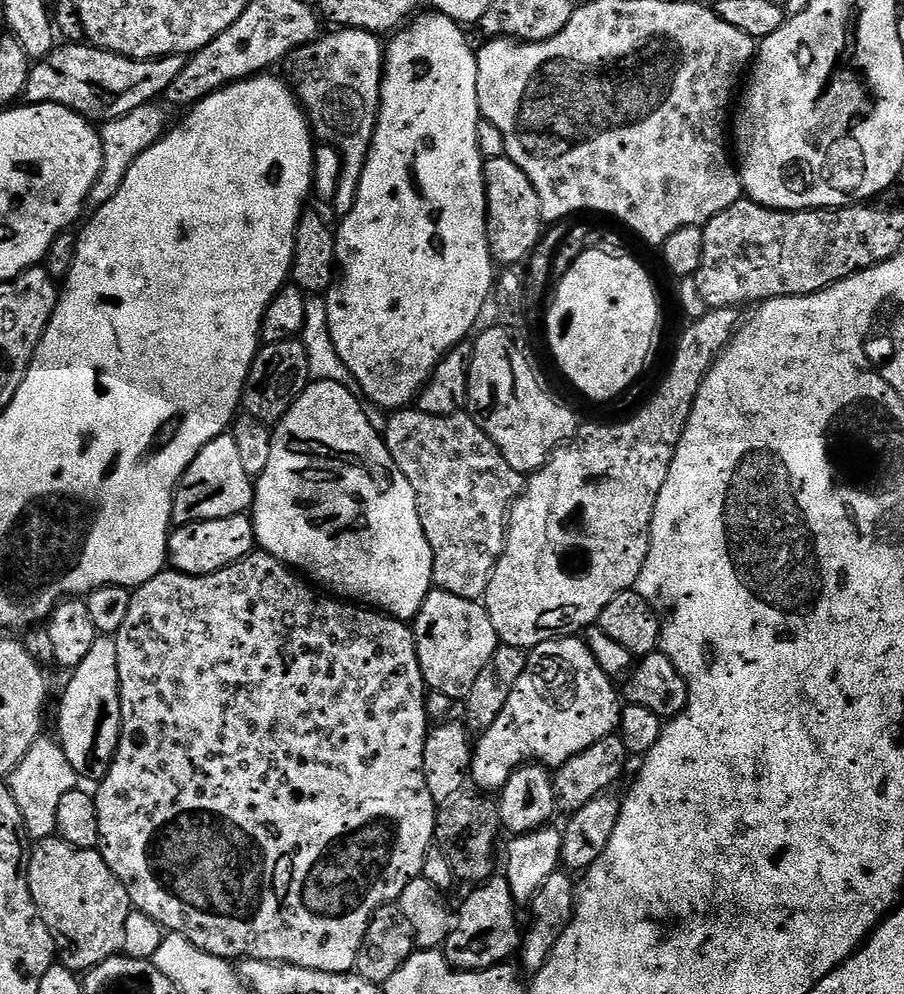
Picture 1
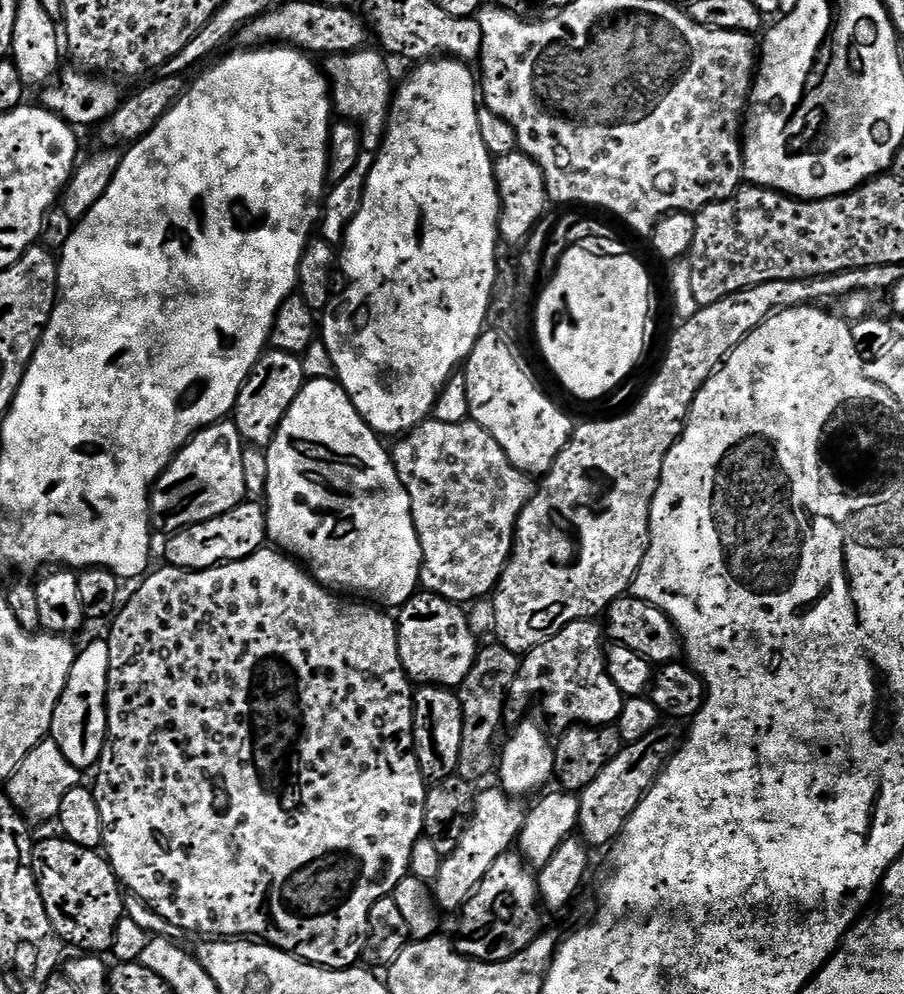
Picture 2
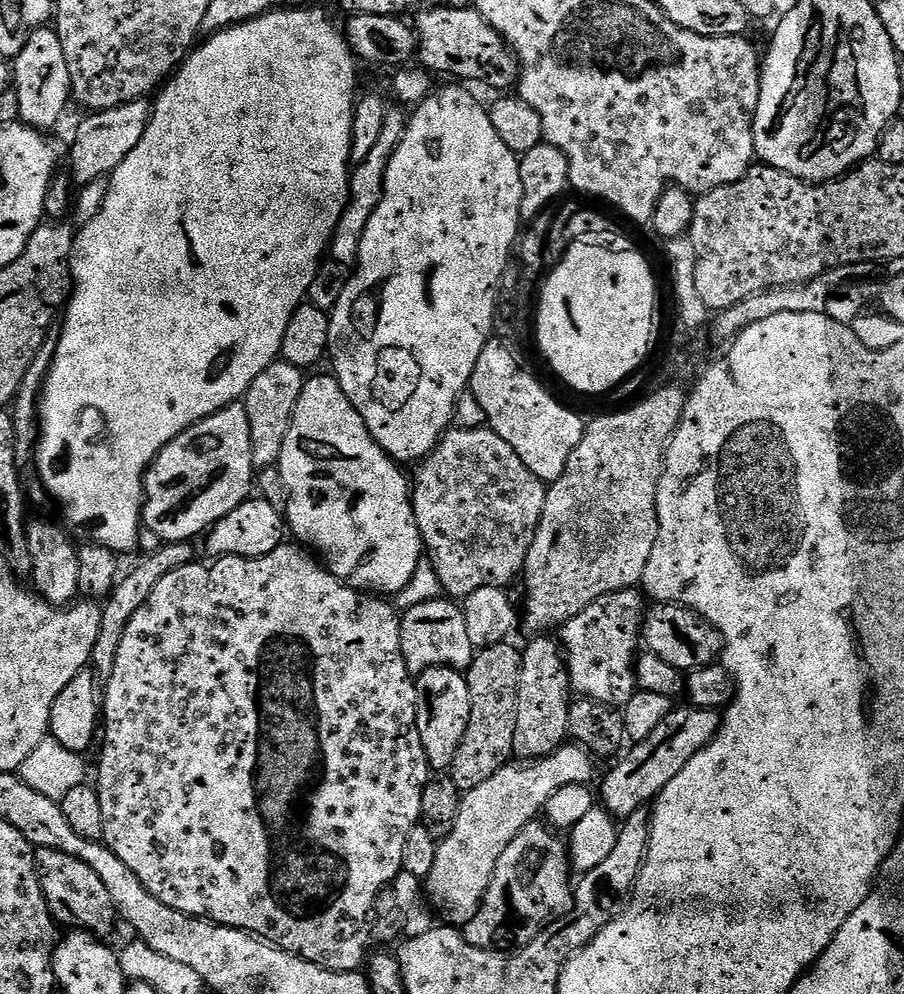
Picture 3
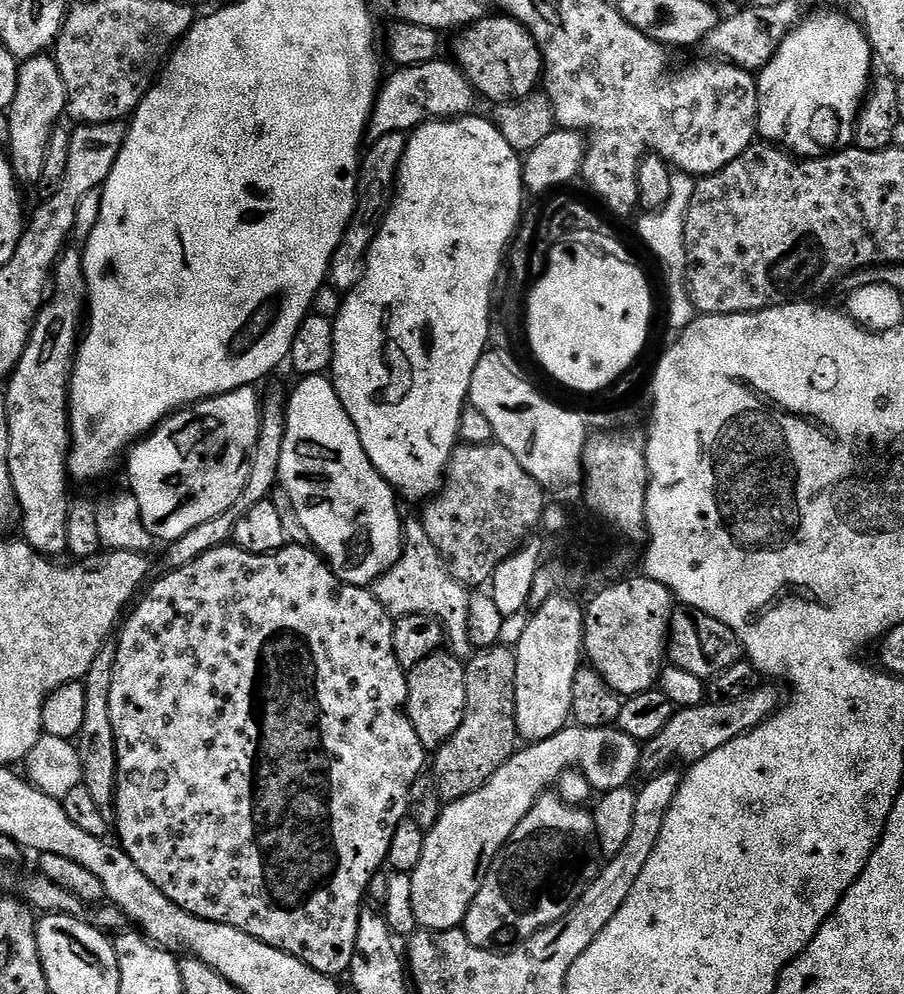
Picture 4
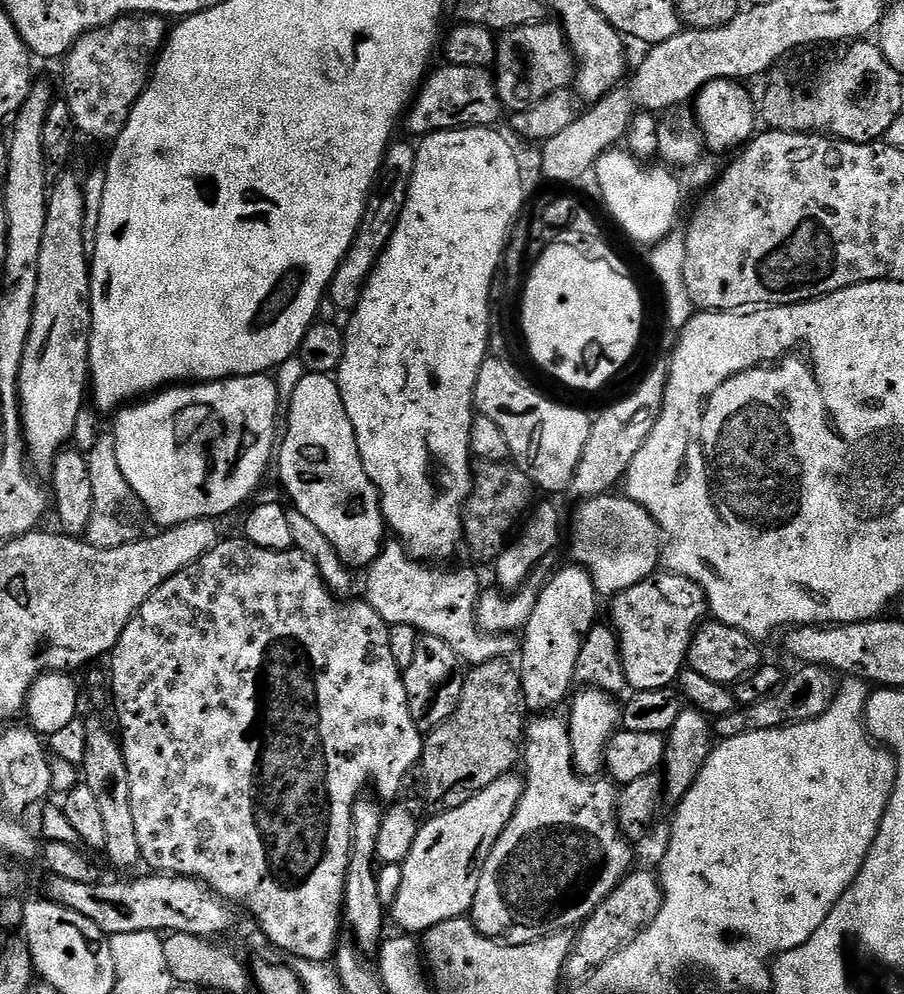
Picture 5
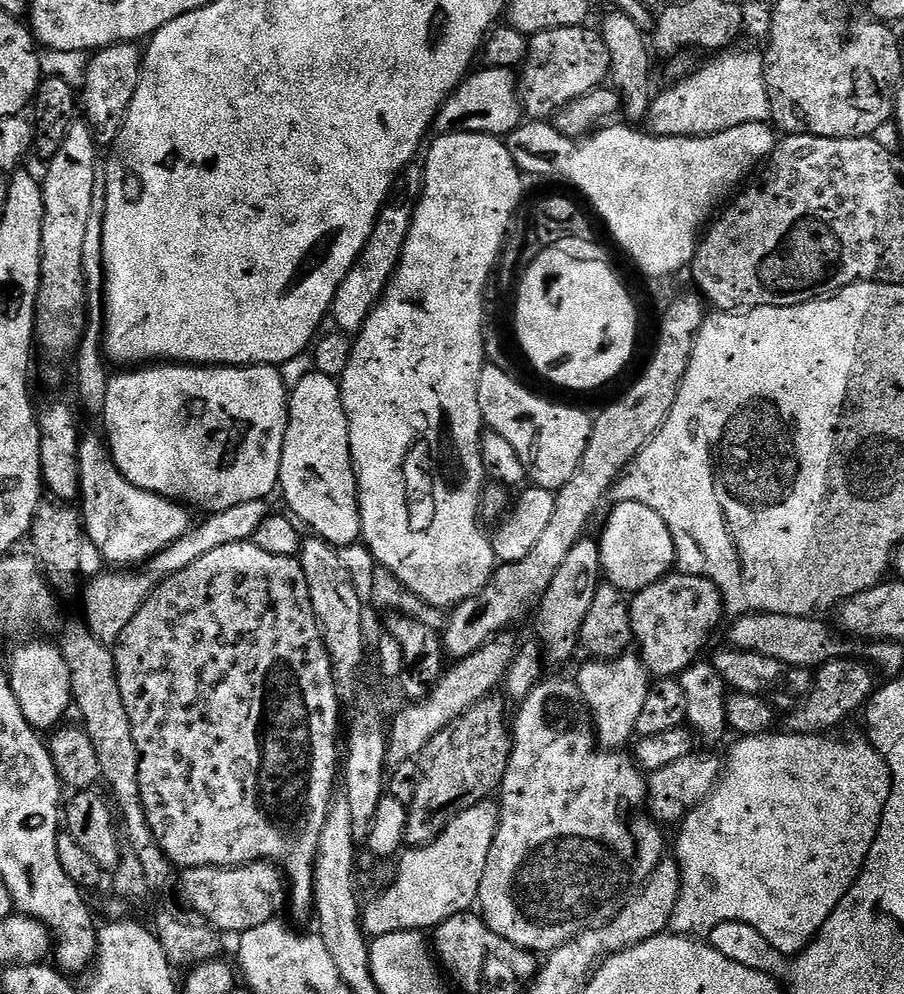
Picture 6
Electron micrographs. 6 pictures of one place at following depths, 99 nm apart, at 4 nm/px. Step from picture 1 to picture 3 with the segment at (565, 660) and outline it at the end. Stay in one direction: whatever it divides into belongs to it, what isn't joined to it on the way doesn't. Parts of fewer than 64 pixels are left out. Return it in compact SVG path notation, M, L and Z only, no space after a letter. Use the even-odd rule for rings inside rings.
M636 588L611 592L603 600L586 606L586 610L567 620L559 629L558 640L566 657L570 688L577 697L607 706L623 706L637 691L634 661L642 640L646 611L643 599L645 597Z

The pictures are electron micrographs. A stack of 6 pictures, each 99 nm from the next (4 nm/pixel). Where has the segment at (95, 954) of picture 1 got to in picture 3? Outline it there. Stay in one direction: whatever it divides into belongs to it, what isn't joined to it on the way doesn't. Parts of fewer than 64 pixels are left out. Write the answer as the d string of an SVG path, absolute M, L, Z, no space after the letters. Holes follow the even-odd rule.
M36 848L36 870L40 873L42 894L57 925L65 924L65 929L83 930L89 934L100 934L103 928L113 927L118 913L112 905L110 890L106 890L102 878L98 878L86 862L58 850Z

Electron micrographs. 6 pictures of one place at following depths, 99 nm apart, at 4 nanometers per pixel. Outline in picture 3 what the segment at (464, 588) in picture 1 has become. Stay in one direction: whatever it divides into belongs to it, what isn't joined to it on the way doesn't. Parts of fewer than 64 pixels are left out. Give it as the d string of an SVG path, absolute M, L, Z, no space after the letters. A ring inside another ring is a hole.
M455 426L449 427L448 431L441 436L440 441L436 444L436 449L429 456L425 456L423 460L419 461L415 468L416 480L414 476L410 484L412 509L416 515L416 525L420 531L420 539L424 542L427 563L436 572L441 589L452 598L465 598L483 587L507 589L509 587L508 583L515 576L517 579L523 573L526 554L532 545L538 522L542 518L542 506L546 502L546 494L548 493L544 481L538 479L529 470L526 462L522 462L522 458L518 458L518 454L514 454L514 446L510 446L510 442L506 442L506 438L502 438L495 430L487 426L474 430L462 430Z

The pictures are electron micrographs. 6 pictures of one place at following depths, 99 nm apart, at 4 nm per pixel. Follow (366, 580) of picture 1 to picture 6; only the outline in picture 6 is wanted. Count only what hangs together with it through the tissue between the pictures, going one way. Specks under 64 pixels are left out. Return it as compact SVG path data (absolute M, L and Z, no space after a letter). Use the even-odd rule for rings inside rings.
M314 370L290 389L278 488L281 493L284 491L287 511L301 525L309 524L311 531L333 548L344 548L361 539L360 500L356 497L350 430L340 386L333 377Z

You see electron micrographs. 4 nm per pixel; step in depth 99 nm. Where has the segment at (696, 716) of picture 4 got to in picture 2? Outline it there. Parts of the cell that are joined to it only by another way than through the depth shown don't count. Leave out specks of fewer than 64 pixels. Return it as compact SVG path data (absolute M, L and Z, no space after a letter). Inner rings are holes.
M661 723L659 728L646 734L646 738L638 738L638 742L625 744L620 753L604 767L602 774L598 774L598 778L594 778L594 782L590 782L590 786L579 793L578 832L589 849L595 850L603 844L611 845L620 837L630 814L634 814L642 798L656 785L660 772L669 758L678 751L685 736L685 729L679 723Z

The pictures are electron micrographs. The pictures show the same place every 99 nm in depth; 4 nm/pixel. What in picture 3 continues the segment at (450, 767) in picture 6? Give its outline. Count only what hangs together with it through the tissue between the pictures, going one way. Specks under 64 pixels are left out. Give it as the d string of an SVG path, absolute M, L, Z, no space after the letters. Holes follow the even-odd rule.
M511 642L481 648L472 657L471 666L466 669L470 686L470 722L466 734L462 734L462 746L450 769L450 779L461 793L482 786L486 778L494 778L513 759L515 702L518 698L522 652Z

